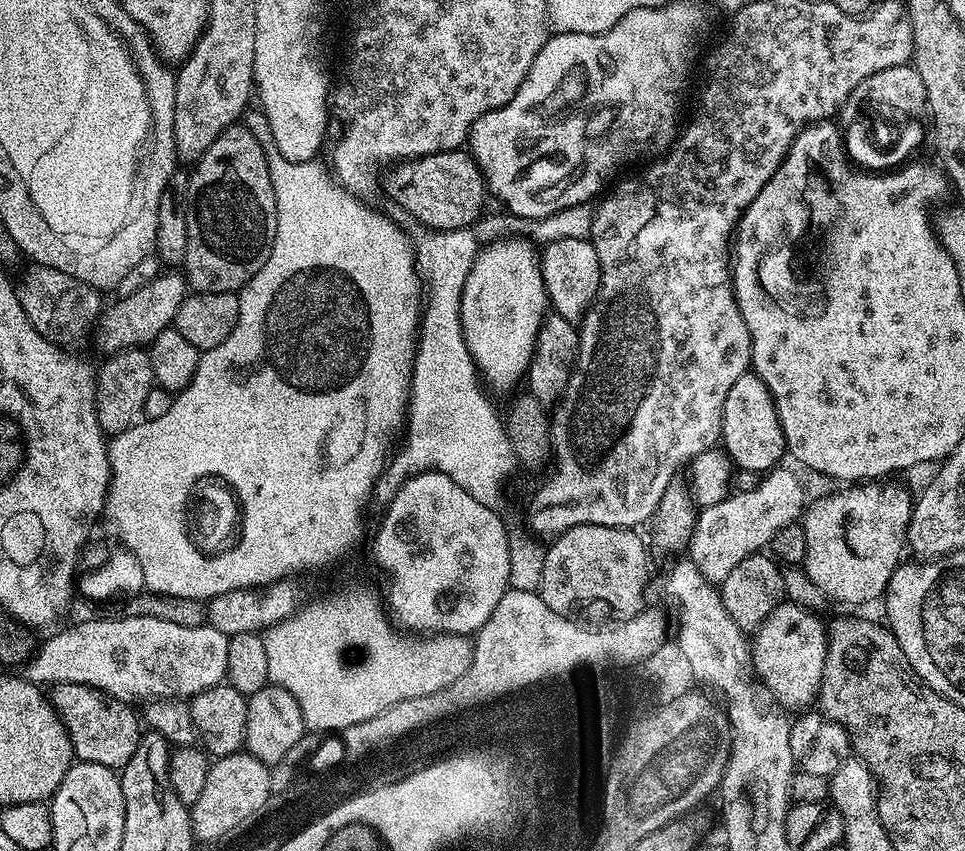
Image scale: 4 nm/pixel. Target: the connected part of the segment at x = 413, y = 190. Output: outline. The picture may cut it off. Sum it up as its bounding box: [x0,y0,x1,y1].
[383,151,486,232]

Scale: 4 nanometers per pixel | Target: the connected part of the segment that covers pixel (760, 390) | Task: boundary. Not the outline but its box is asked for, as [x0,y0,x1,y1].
[720,370,785,474]

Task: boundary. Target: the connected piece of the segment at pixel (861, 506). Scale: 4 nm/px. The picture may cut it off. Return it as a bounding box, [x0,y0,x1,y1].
[804,482,914,604]

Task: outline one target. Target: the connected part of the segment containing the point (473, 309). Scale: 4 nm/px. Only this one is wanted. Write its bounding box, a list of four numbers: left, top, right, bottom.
[460,238,549,392]

